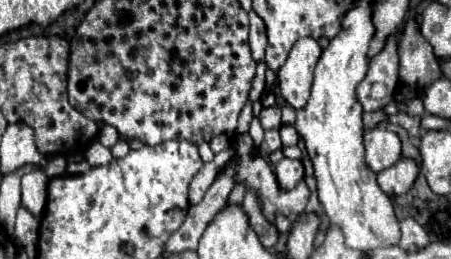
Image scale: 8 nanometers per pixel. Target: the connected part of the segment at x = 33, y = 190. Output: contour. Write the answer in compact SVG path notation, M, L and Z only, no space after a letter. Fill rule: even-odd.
M32 170L22 176L22 204L40 218L47 202L48 176L44 170Z

